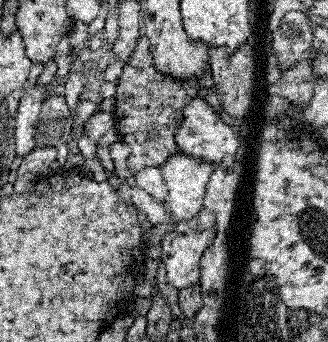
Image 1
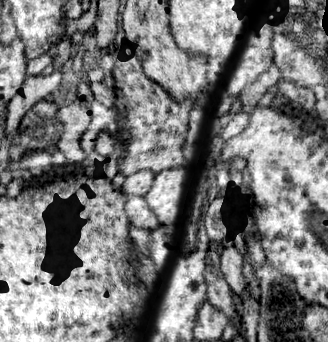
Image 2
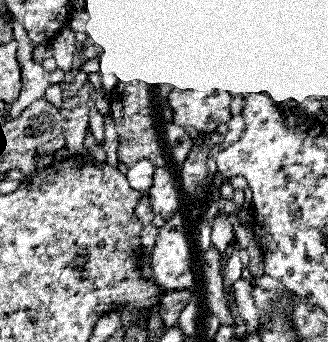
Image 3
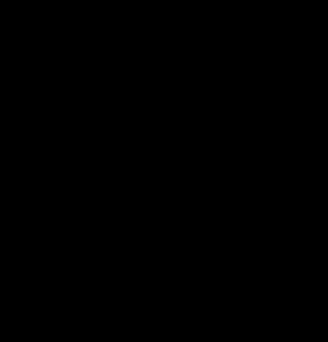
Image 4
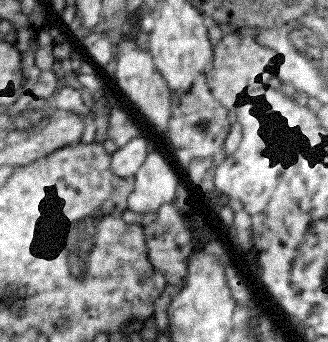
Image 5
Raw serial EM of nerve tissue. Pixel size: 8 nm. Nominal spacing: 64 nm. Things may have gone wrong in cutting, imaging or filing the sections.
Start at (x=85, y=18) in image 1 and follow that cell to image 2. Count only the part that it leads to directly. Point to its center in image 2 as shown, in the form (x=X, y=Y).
(x=72, y=9)

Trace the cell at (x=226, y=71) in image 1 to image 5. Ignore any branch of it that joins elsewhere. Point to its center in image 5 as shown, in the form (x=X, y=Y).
(x=197, y=124)

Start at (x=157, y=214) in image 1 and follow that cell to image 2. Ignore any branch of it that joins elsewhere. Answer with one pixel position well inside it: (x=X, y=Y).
(x=140, y=216)

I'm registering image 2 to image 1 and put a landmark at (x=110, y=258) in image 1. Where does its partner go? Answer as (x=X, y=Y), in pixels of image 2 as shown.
(x=104, y=261)

